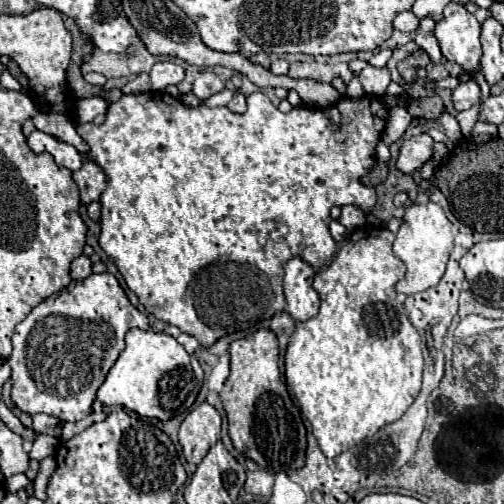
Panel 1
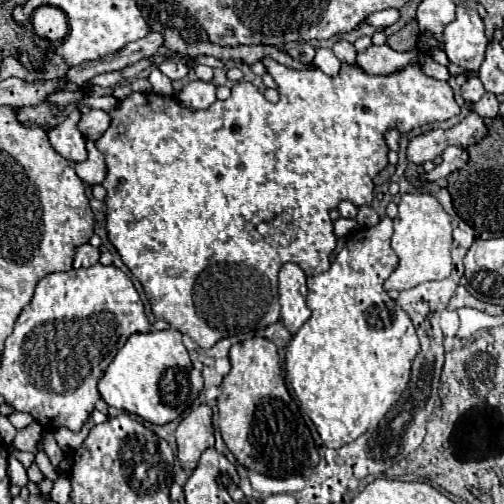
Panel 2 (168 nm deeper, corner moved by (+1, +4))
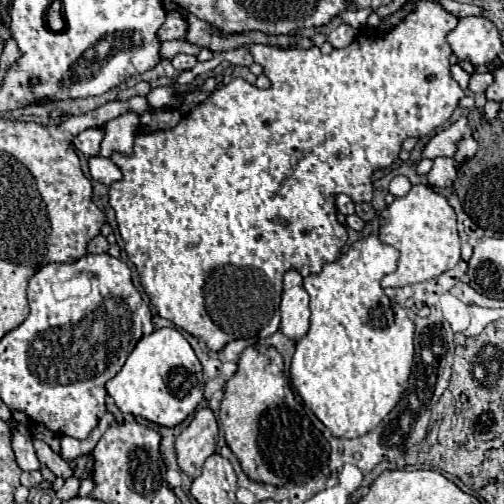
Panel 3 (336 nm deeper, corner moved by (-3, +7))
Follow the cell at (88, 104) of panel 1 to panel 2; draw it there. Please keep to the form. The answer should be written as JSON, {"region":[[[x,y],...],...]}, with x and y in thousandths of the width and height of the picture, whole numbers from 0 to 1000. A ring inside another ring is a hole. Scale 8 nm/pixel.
{"region":[[[147,218],[119,250],[95,254],[95,274],[111,302],[119,302],[127,313],[143,321],[163,321],[171,317],[171,274],[155,262],[155,238],[159,222]]]}

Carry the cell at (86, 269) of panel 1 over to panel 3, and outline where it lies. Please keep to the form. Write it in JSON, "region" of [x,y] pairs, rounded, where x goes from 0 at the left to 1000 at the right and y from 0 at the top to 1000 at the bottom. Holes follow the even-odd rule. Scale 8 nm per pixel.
{"region":[[[194,466],[194,470],[187,470],[179,482],[175,482],[175,502],[179,506],[198,506],[198,502],[210,502],[214,498],[214,478],[210,478],[210,470],[202,470],[202,466]]]}

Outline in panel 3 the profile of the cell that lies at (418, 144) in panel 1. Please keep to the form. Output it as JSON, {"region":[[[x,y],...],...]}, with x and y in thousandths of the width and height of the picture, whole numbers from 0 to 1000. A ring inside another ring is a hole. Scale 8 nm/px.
{"region":[[[913,232],[905,244],[897,244],[889,256],[865,264],[853,284],[837,300],[837,315],[865,315],[865,312],[901,312],[905,288],[913,276],[933,272],[933,248],[925,232]]]}

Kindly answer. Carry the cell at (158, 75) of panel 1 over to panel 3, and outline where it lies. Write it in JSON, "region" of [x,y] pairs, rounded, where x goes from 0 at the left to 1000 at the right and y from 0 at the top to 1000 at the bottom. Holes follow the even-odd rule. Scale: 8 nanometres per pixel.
{"region":[[[349,109],[349,113],[341,117],[341,129],[345,129],[345,137],[353,137],[353,141],[381,137],[381,133],[389,129],[389,113],[381,113],[381,109]]]}

